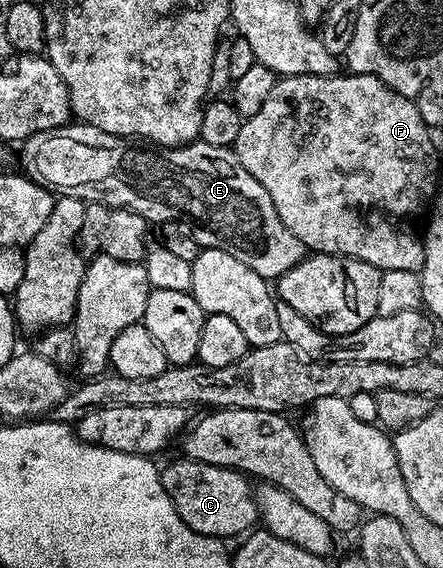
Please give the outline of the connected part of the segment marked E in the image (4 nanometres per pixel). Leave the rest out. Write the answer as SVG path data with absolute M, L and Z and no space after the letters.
M71 121L65 127L57 127L44 133L36 133L21 144L22 167L26 178L33 183L41 183L53 189L59 196L71 195L83 203L102 203L108 208L127 207L129 211L140 213L151 224L161 225L173 219L182 219L195 230L194 236L201 247L224 249L239 261L244 261L248 269L256 269L260 277L276 281L288 269L292 269L302 259L307 258L308 249L280 221L268 189L240 165L233 149L208 145L201 141L187 143L184 147L159 147L142 141L104 133L81 121Z

